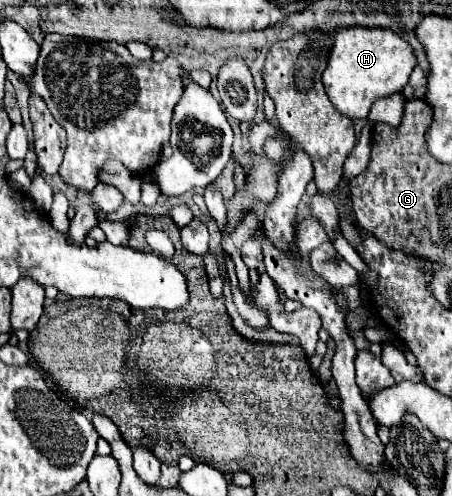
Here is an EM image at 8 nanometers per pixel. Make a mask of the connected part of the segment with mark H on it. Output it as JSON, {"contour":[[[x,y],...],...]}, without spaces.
{"contour":[[[341,27],[335,33],[333,47],[329,51],[327,69],[323,71],[323,85],[329,101],[337,111],[349,119],[365,119],[373,101],[379,97],[401,91],[415,67],[415,55],[411,47],[389,29],[365,29],[365,27]]]}

